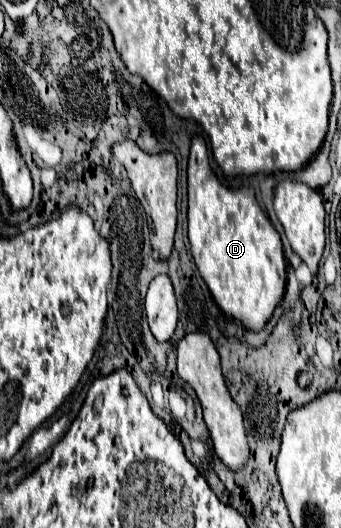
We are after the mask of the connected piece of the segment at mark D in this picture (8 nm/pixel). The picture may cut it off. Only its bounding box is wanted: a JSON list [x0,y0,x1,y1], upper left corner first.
[188,135,286,330]

